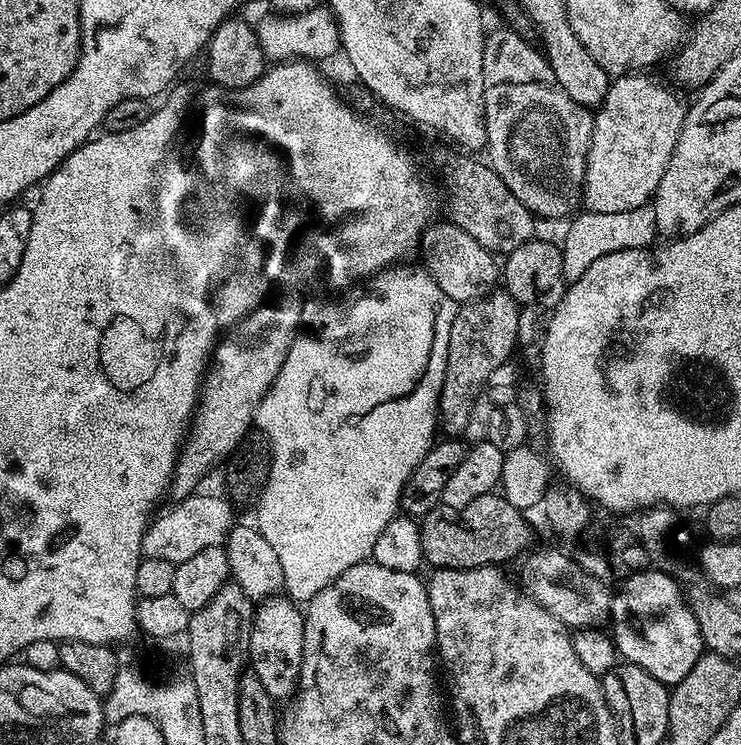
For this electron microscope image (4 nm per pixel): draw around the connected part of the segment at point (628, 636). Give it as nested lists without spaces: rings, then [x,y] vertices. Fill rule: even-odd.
[[[645,570],[625,575],[624,585],[615,589],[610,613],[610,635],[617,653],[627,663],[642,666],[658,682],[675,686],[690,674],[694,662],[706,649],[698,622],[690,610],[685,589],[675,575],[659,570]]]

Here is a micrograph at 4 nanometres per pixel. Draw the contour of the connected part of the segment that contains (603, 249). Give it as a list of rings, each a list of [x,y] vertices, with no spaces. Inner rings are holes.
[[[651,203],[638,206],[638,210],[622,210],[622,214],[598,214],[584,210],[573,215],[567,224],[560,253],[564,278],[568,282],[582,278],[582,274],[586,274],[586,270],[590,270],[590,265],[598,262],[598,258],[614,254],[618,250],[647,248],[655,241],[652,239],[657,239],[658,236]]]

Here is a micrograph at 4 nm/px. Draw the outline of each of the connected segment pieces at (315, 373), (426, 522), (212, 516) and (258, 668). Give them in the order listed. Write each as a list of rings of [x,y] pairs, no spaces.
[[[412,266],[384,268],[347,289],[337,304],[326,305],[317,314],[316,325],[309,332],[304,330],[297,335],[296,341],[290,346],[290,354],[286,354],[286,362],[282,362],[282,370],[278,370],[278,378],[274,378],[270,390],[264,395],[256,411],[255,427],[268,437],[272,445],[272,465],[270,478],[255,509],[257,512],[254,524],[278,554],[278,559],[282,562],[282,574],[285,575],[283,591],[293,601],[312,600],[323,588],[330,586],[334,578],[350,570],[350,566],[358,566],[371,557],[374,542],[378,542],[378,534],[382,534],[382,530],[386,530],[386,522],[393,520],[401,511],[400,496],[410,474],[414,474],[414,466],[418,466],[418,462],[426,458],[437,439],[440,395],[448,365],[450,326],[454,326],[458,304],[442,292],[441,287],[423,267],[408,267]]]
[[[487,492],[474,498],[470,505],[462,508],[460,520],[450,520],[441,509],[430,511],[420,520],[420,537],[425,563],[431,567],[448,569],[476,569],[486,565],[502,566],[506,562],[521,557],[532,545],[532,528],[521,509],[513,506],[505,495],[498,492]]]
[[[193,494],[184,500],[175,501],[164,513],[161,511],[149,523],[142,540],[142,553],[150,558],[163,558],[171,564],[186,562],[186,558],[194,558],[201,550],[218,548],[225,543],[228,532],[234,525],[232,519],[233,505],[223,495],[200,496]]]
[[[273,595],[268,599],[259,601],[252,618],[250,650],[248,651],[250,671],[258,674],[262,686],[266,686],[266,694],[270,694],[272,699],[277,702],[287,701],[297,691],[300,683],[300,671],[304,657],[304,612],[295,607],[299,608],[287,595]]]

